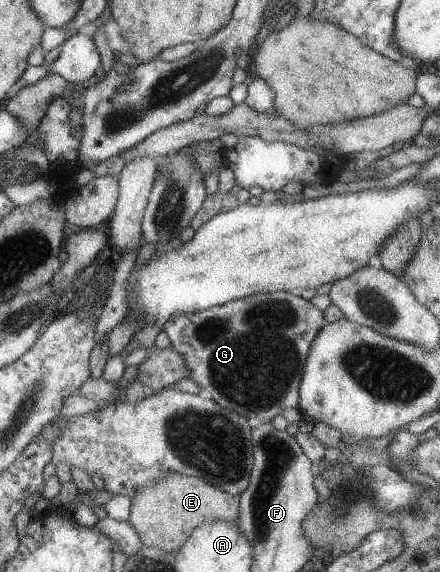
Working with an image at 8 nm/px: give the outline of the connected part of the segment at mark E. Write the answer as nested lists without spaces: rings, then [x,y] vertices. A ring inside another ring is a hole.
[[[170,473],[158,483],[137,493],[130,506],[129,523],[137,531],[144,546],[166,553],[178,551],[191,533],[205,523],[222,520],[237,525],[240,499],[197,477]]]

